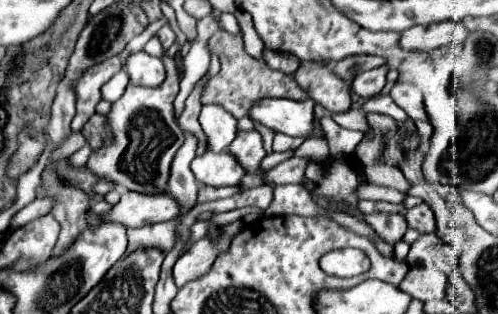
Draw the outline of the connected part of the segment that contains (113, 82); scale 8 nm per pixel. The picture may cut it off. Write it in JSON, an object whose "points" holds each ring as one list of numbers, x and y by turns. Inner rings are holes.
{"points":[[119,71,113,79,109,79,109,81,101,87,102,99,114,103,121,95,123,95,127,83,129,83,127,73,125,73,125,71]]}

